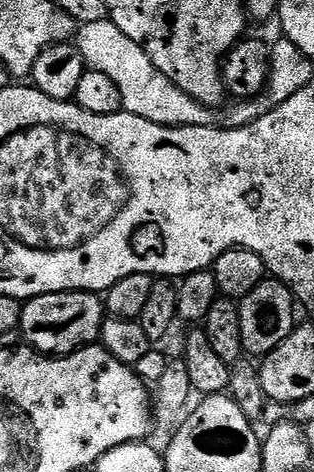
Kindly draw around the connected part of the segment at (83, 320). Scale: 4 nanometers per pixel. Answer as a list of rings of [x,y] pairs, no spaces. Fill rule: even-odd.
[[[64,291],[37,295],[23,306],[20,332],[24,342],[42,355],[70,355],[80,347],[96,344],[101,338],[101,324],[105,322],[105,304],[91,291]]]

